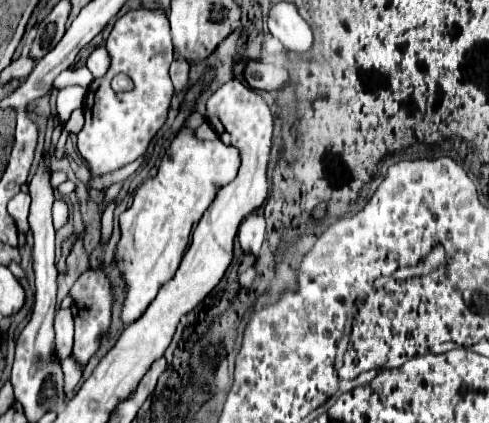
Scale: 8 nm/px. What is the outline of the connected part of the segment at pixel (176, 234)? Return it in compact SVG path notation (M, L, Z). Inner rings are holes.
M179 127L169 143L169 151L161 159L157 175L139 185L133 205L121 213L117 261L127 283L127 295L121 309L125 325L141 317L145 307L149 307L149 301L157 295L157 289L173 277L187 249L193 225L211 205L217 191L237 177L239 167L239 149L225 145L223 141L201 141L195 137L193 129Z

